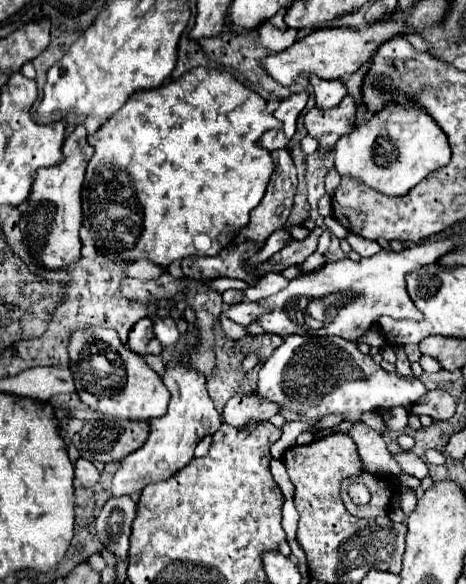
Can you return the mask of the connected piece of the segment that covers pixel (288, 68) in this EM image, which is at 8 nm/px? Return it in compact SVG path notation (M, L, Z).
M393 19L369 23L359 29L353 29L353 27L317 29L313 33L309 33L307 37L303 37L301 41L295 41L289 49L265 57L261 61L261 65L267 71L267 75L283 87L289 87L297 77L309 77L309 75L317 75L317 77L329 79L329 81L331 79L345 81L375 53L377 45L381 45L383 41L387 41L395 35L403 35L403 33L405 33L405 29L397 27L393 23Z

